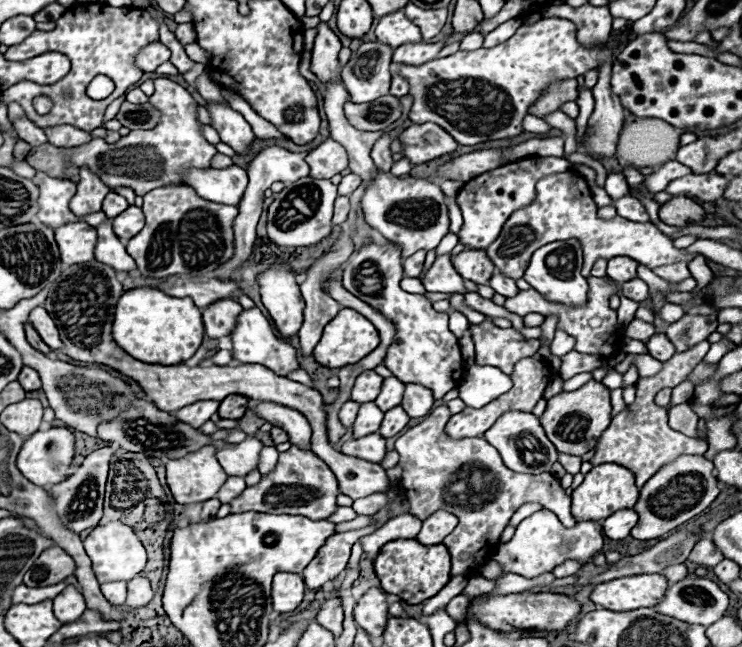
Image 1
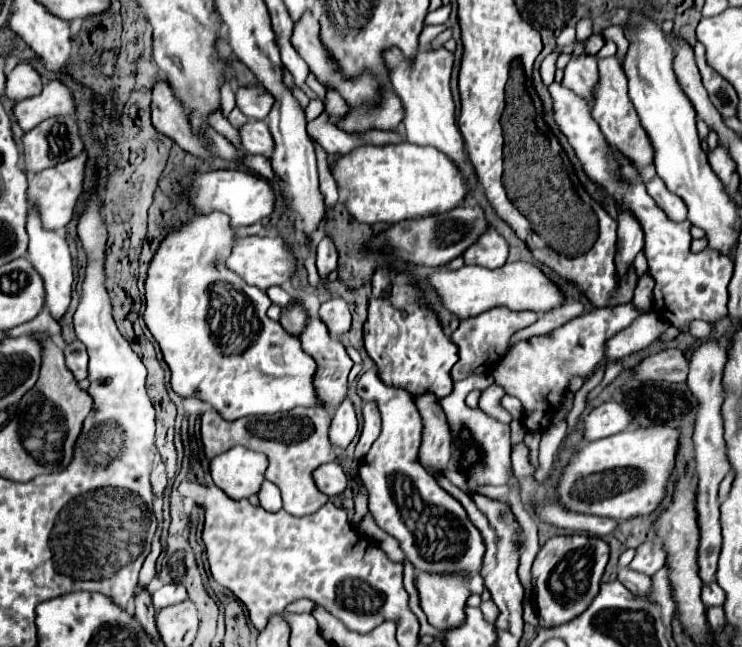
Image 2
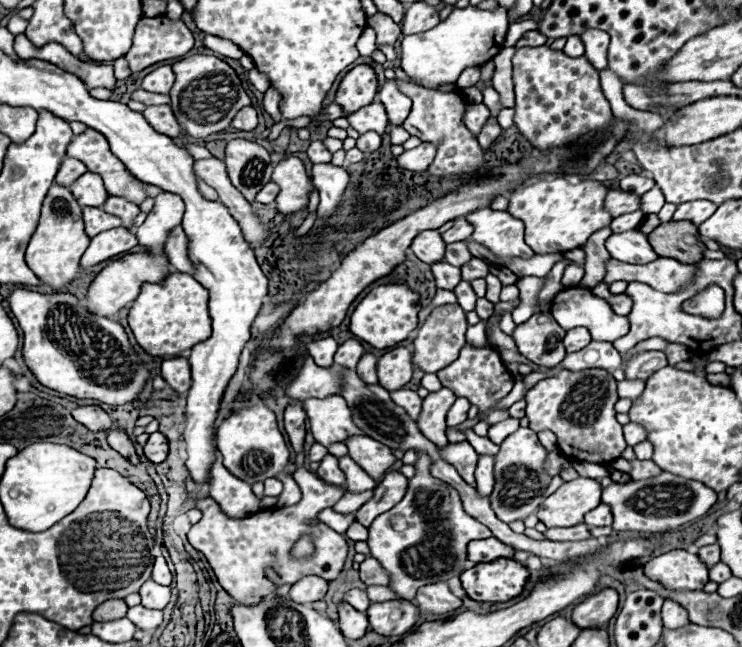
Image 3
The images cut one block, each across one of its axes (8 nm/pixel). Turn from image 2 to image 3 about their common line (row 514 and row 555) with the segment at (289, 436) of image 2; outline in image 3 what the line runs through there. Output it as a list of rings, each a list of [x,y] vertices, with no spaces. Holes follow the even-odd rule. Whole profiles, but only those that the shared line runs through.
[[[304,536],[304,538],[300,538],[296,544],[294,544],[294,548],[292,548],[292,554],[294,554],[294,558],[304,558],[306,554],[312,554],[314,552],[314,546],[310,546],[312,542]]]

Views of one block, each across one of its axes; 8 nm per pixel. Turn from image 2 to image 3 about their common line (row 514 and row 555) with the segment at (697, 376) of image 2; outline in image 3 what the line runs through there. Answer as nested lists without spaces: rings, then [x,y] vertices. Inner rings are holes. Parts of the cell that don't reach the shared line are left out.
[[[718,544],[702,546],[702,548],[698,550],[698,556],[700,556],[700,560],[702,560],[706,566],[714,566],[716,562],[720,562],[720,548],[718,548]]]

